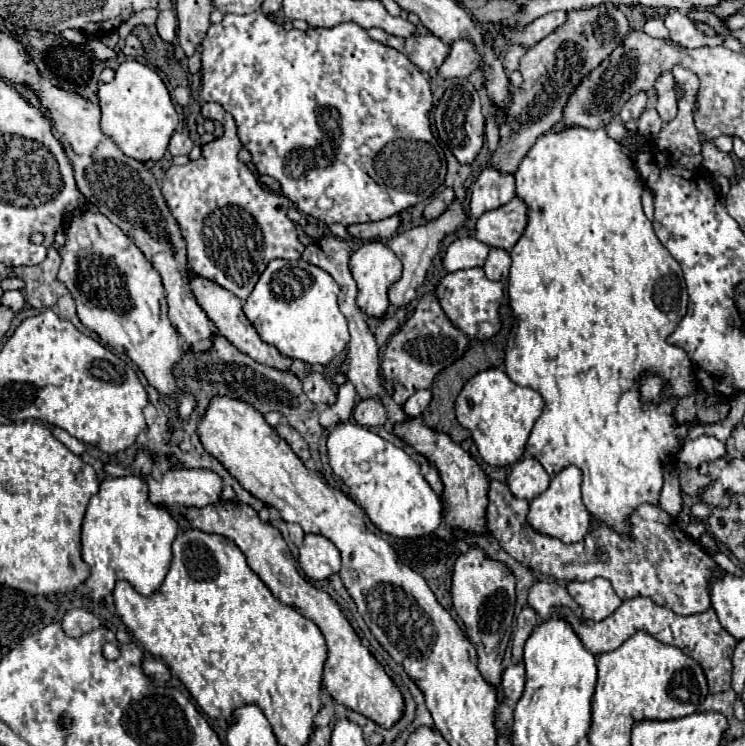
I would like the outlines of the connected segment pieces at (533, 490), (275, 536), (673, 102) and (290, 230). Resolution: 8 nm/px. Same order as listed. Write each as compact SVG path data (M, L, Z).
M529 456L519 460L511 468L511 474L507 478L511 492L523 500L533 500L535 496L545 492L549 488L549 482L551 478L545 472L545 468L535 458L529 458Z
M227 500L227 502L203 506L203 508L191 506L191 508L187 508L187 520L193 528L199 528L203 532L215 532L215 534L221 534L221 536L233 540L247 556L251 570L269 586L273 596L279 602L293 606L299 614L303 614L305 618L313 620L319 626L321 634L327 640L327 662L325 662L325 670L323 670L323 684L325 684L327 692L335 698L337 704L343 704L343 706L371 718L373 722L381 724L383 728L391 728L401 718L403 696L401 696L399 688L385 674L385 670L371 656L371 652L361 644L359 636L355 634L355 630L351 628L347 618L343 616L337 602L327 592L311 586L297 572L295 560L293 560L281 532L275 526L261 522L259 514L249 504L235 502L235 500Z
M665 72L663 78L655 84L657 92L657 112L663 122L671 122L677 116L677 94L675 94L675 80L671 72Z
M215 102L203 106L203 116L219 120L225 134L205 144L199 160L185 166L171 166L163 178L161 192L187 244L189 270L245 300L271 260L299 260L305 246L299 242L297 226L287 218L289 200L265 188L237 158L241 142L233 116Z

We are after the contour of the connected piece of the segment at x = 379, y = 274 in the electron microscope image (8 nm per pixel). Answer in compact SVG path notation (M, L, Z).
M365 242L351 254L349 268L351 268L351 274L357 282L357 290L359 290L357 292L357 304L359 304L359 308L369 316L379 318L389 306L389 298L387 298L389 286L395 280L399 280L401 260L391 252L391 248L387 244L383 244L383 242Z

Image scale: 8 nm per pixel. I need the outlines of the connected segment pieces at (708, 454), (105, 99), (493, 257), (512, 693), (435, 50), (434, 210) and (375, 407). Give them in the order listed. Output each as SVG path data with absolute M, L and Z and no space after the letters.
M697 436L695 440L689 440L683 444L677 466L683 468L697 468L701 462L709 458L719 458L725 454L725 442L717 440L715 436Z
M137 60L121 62L115 70L115 78L111 82L99 84L97 96L103 114L101 130L121 148L123 154L139 162L157 162L163 158L169 138L179 124L179 116L175 112L167 86L155 70Z
M491 248L489 256L483 264L483 270L487 274L489 280L499 280L499 282L507 282L509 276L509 266L511 266L511 258L509 252L503 248Z
M513 664L501 676L501 692L509 704L515 704L525 688L525 666Z
M419 32L411 38L407 38L403 42L405 52L409 56L409 60L425 74L433 76L437 72L437 68L443 64L449 46L443 44L437 36L433 36L431 32Z
M445 188L441 194L437 194L437 196L425 206L423 218L425 218L425 220L435 220L437 216L441 216L441 214L445 212L445 208L453 202L453 198L455 198L453 190L451 190L451 188Z
M361 400L353 410L353 418L357 424L371 428L371 426L383 426L387 414L377 400Z

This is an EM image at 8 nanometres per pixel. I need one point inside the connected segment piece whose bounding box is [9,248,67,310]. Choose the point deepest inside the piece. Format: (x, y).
(42, 289)

